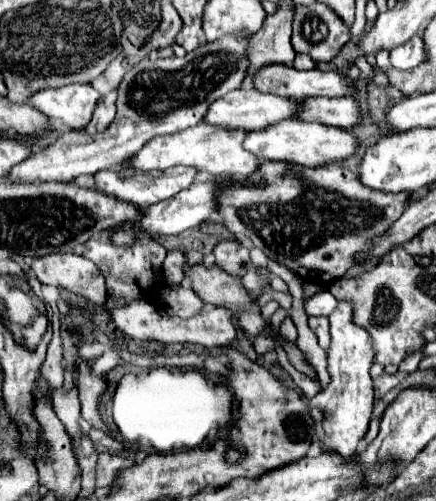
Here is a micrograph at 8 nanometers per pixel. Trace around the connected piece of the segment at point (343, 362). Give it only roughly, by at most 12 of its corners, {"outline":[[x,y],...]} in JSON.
{"outline":[[330,314],[322,450],[352,458],[374,410],[372,338]]}

